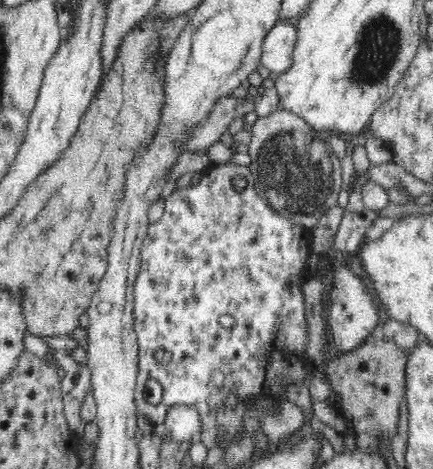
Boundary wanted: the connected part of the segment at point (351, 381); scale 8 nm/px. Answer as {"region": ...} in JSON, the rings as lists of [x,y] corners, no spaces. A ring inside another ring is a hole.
{"region":[[[377,335],[370,336],[361,346],[346,355],[337,357],[334,362],[328,364],[322,372],[330,381],[332,391],[336,391],[341,397],[337,407],[340,413],[344,415],[346,420],[353,426],[354,432],[368,432],[368,434],[376,435],[378,438],[388,437],[388,440],[396,434],[396,423],[399,421],[399,409],[404,398],[405,388],[405,367],[407,366],[407,356],[404,350],[400,349],[394,341],[388,340]]]}

